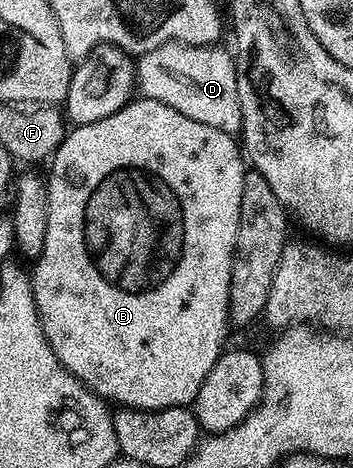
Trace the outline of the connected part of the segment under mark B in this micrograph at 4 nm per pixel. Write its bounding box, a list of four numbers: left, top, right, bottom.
[31,97,245,411]

